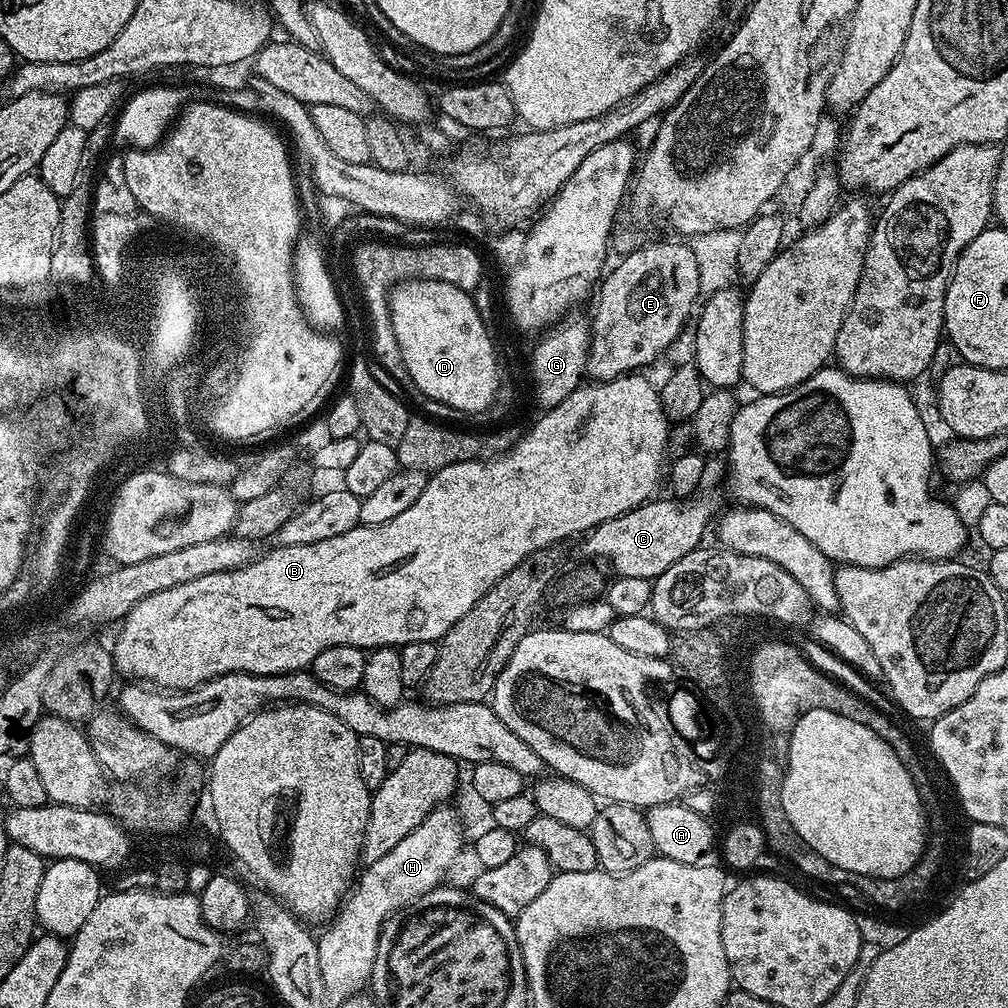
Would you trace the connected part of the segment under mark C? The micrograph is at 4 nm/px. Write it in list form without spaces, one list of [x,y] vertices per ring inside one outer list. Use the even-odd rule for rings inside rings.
[[[720,458],[705,459],[700,487],[684,499],[653,498],[618,518],[602,522],[583,537],[584,552],[596,560],[605,560],[616,576],[646,578],[653,581],[674,562],[701,547],[708,523],[721,511],[720,488],[726,484],[726,464]],[[720,508],[720,509],[719,509]],[[717,511],[717,512],[716,512]],[[716,512],[716,513],[715,513]]]

